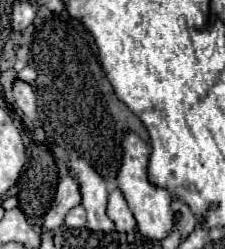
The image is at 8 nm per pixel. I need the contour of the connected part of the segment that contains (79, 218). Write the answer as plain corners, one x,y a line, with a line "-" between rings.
81,205
73,207
73,209
69,211
65,223
67,223
67,227
71,227
71,229
75,229
75,227
85,227
85,225
87,225
87,221
85,221
85,209
83,209

